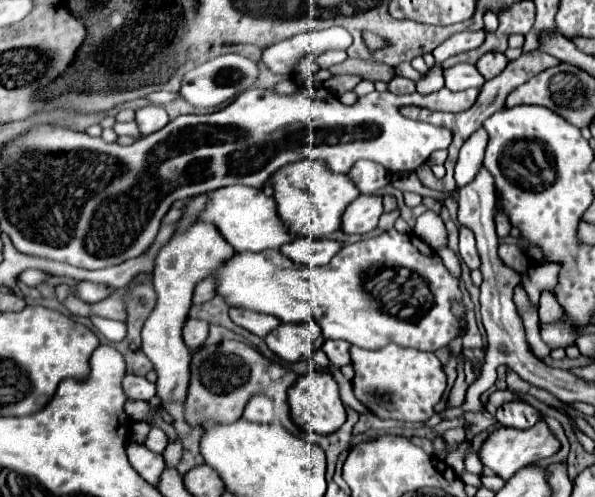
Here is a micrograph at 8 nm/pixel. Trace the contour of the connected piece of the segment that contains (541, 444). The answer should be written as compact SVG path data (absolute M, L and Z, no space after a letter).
M536 422L534 426L520 430L520 428L508 428L502 426L498 430L494 430L490 434L490 438L484 442L482 450L480 450L480 460L484 466L492 468L498 476L502 476L504 480L508 480L512 474L516 474L516 470L534 464L536 460L542 458L550 458L560 450L560 440L554 436L554 432L548 428L546 422Z

